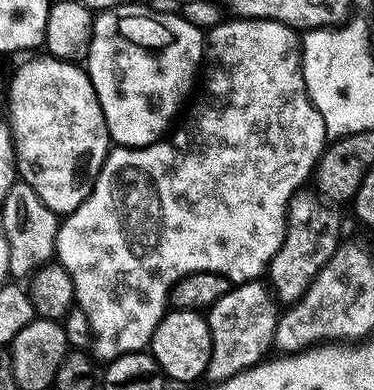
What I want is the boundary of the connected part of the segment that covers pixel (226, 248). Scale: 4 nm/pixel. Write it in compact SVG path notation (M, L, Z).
M225 19L207 29L206 63L202 68L203 80L205 76L205 100L197 102L176 148L172 144L164 144L165 142L157 142L145 148L113 147L104 159L104 165L96 176L90 195L82 202L82 206L63 217L56 235L55 259L67 270L74 282L75 307L82 309L88 321L92 323L91 351L97 361L107 362L122 354L145 351L151 345L158 322L164 317L169 290L174 286L174 282L178 282L178 278L186 274L221 272L232 286L246 284L249 280L260 280L267 273L268 264L274 254L278 254L278 246L282 246L282 238L288 225L288 204L292 201L292 196L305 187L304 179L313 175L316 163L325 150L329 134L322 122L322 114L318 114L307 90L304 89L300 69L301 37L297 29L287 28L282 22L273 20L231 19Z

